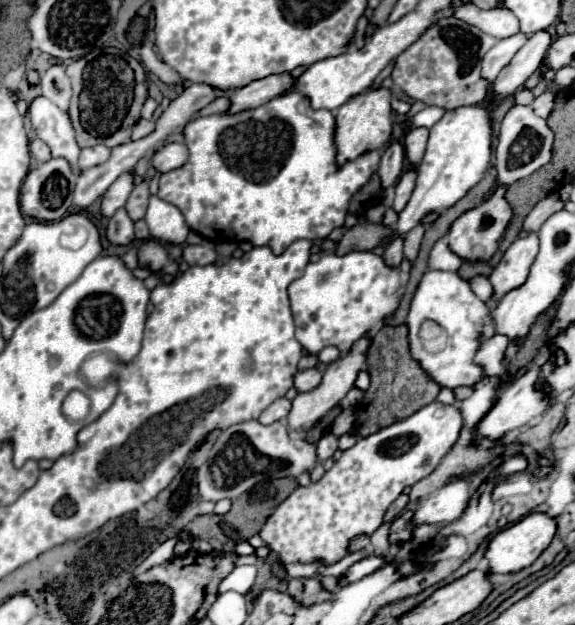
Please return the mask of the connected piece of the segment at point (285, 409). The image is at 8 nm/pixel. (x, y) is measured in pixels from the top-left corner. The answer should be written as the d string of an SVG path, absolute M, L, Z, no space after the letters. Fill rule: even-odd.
M278 398L278 400L274 400L274 402L260 414L258 422L260 422L260 424L272 424L272 422L278 422L280 418L288 416L290 408L292 408L292 402L290 402L288 398Z

